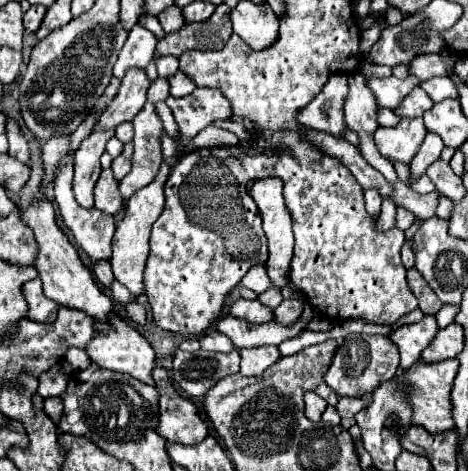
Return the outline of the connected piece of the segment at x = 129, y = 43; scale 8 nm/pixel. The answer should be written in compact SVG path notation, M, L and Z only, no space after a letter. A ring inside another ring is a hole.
M135 25L129 31L129 37L117 57L117 63L113 67L113 75L121 79L127 73L127 69L131 69L131 67L145 69L153 61L155 45L157 45L157 37L149 29Z

